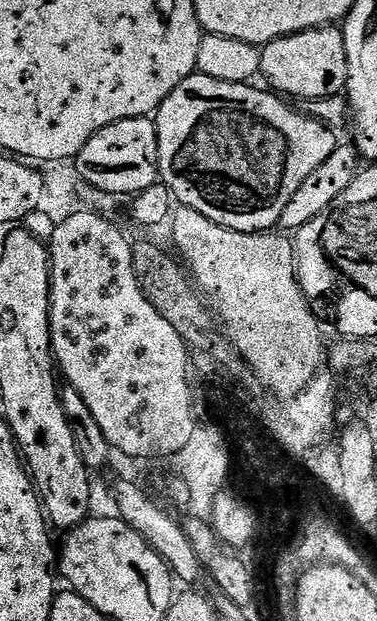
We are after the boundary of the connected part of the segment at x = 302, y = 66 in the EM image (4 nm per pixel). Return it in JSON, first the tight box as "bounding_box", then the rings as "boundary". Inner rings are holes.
{"bounding_box":[261,25,348,102],"boundary":[[[337,25],[317,26],[311,30],[301,30],[283,38],[277,38],[261,47],[262,64],[261,77],[266,77],[265,85],[271,91],[285,96],[287,99],[305,100],[311,102],[317,98],[327,98],[342,94],[348,80],[348,55],[344,53],[344,36]]]}

